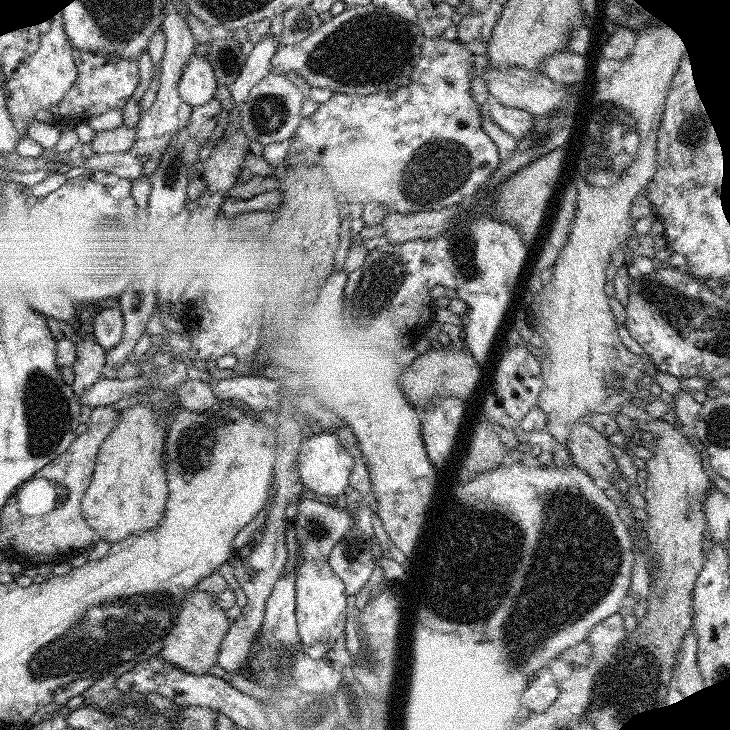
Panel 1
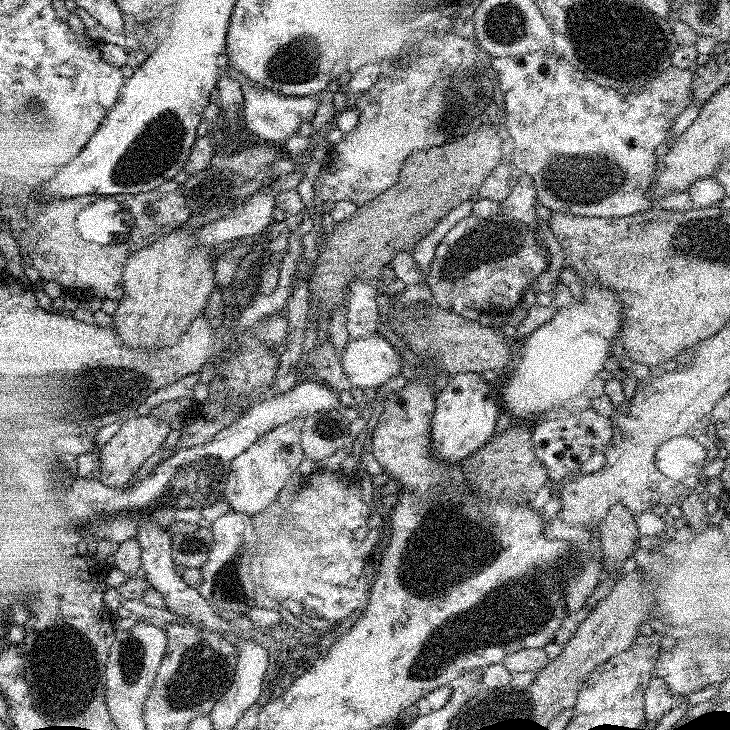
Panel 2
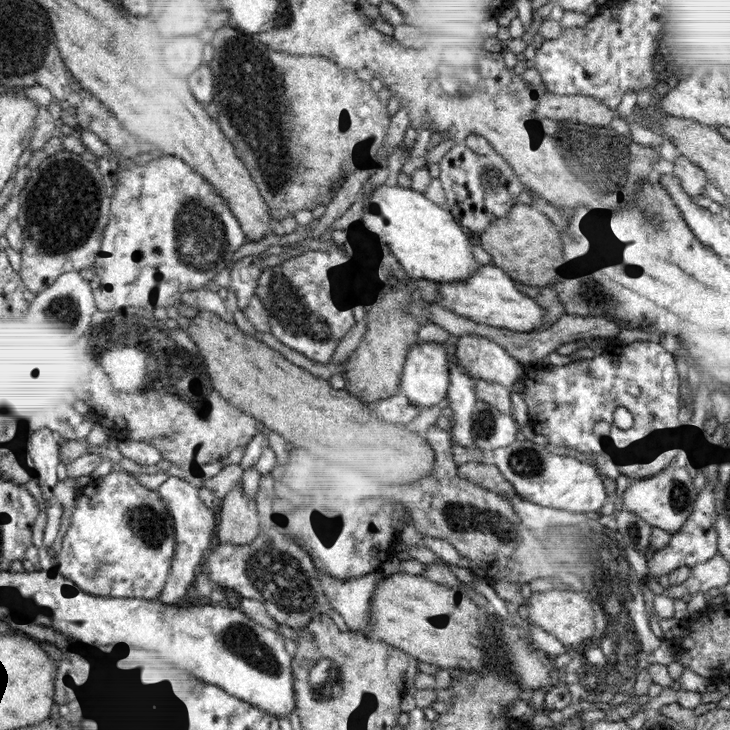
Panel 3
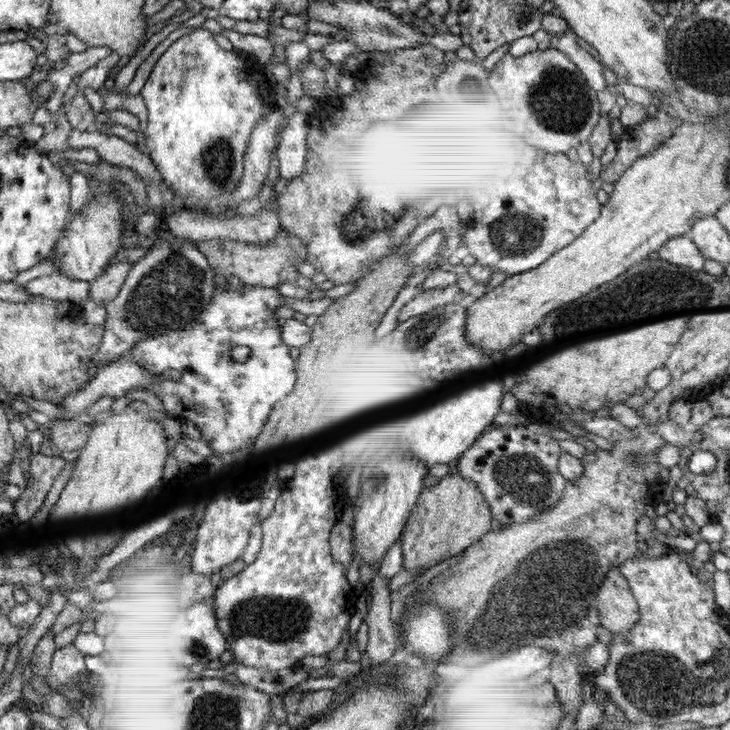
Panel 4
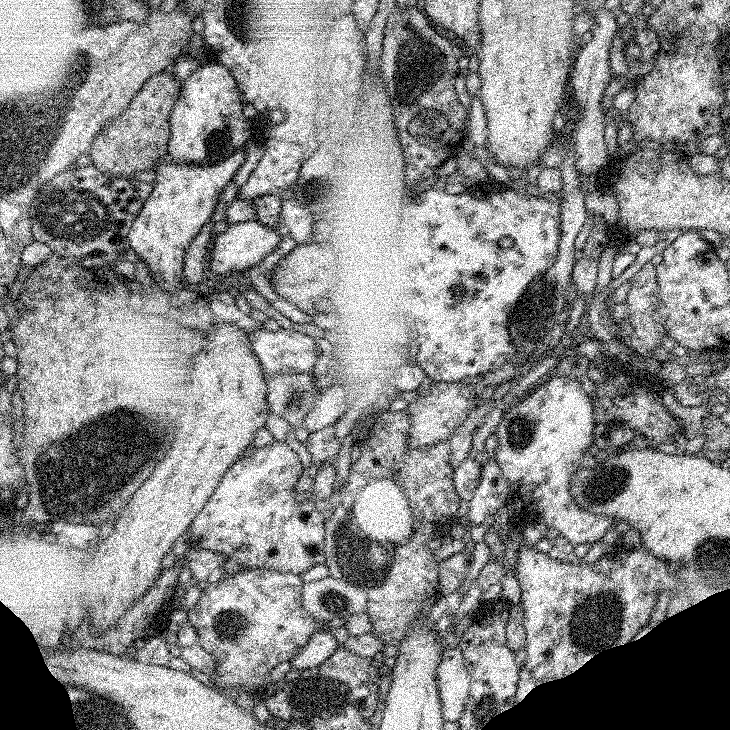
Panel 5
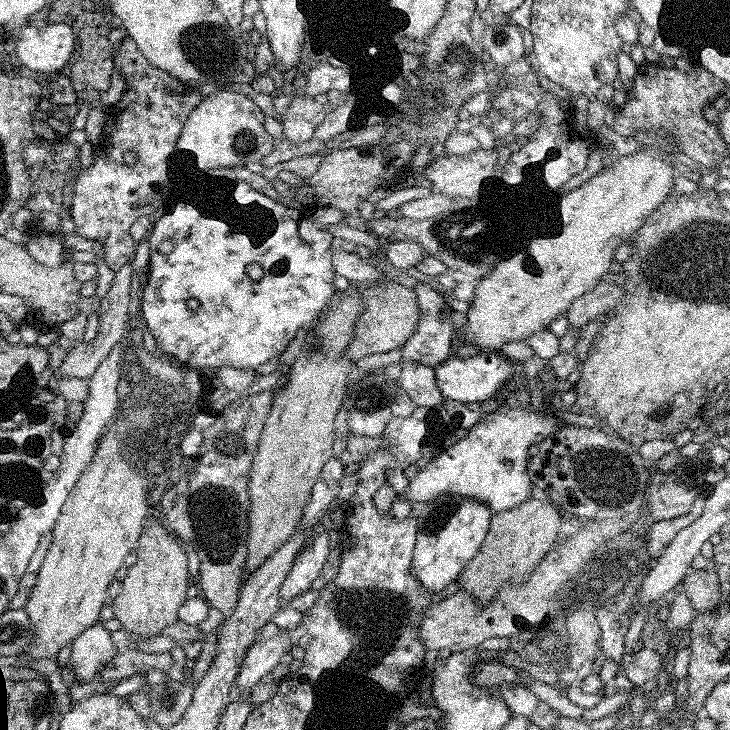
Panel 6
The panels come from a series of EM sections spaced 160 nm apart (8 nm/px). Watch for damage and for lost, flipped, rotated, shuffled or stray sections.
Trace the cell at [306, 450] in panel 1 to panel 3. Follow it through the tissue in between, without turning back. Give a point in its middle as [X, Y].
[425, 378]

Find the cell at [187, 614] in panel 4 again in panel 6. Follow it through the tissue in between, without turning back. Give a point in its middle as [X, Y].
[263, 657]

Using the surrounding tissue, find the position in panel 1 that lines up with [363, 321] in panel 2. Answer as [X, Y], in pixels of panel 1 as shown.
[310, 432]

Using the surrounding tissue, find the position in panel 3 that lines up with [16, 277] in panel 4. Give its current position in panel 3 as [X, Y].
[282, 719]

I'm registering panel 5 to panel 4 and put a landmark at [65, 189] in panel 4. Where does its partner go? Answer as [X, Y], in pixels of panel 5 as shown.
[656, 342]

